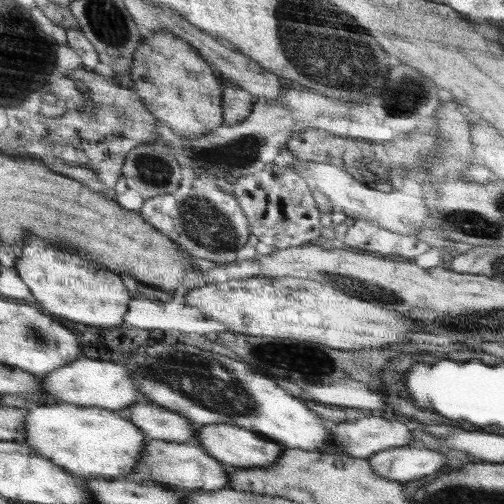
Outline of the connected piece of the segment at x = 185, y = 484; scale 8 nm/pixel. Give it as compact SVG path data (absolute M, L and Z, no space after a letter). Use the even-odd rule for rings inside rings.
M149 439L146 442L143 456L139 459L139 466L132 470L130 479L139 483L158 482L170 489L182 488L191 492L194 490L212 491L229 487L231 482L229 468L193 442L178 443Z

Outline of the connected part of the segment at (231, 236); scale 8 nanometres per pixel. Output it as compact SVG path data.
M198 176L182 182L172 194L145 199L138 213L194 258L216 263L231 263L250 236L249 219L240 210L235 195L224 192L214 183L202 181Z

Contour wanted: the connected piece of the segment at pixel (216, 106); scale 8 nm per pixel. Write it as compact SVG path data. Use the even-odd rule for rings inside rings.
M154 32L149 38L142 38L142 43L137 47L138 54L134 54L134 61L130 67L130 78L134 82L133 90L140 96L145 108L154 114L156 120L162 123L167 130L177 136L200 137L216 127L224 124L224 106L222 102L222 88L208 66L208 62L188 42L172 34L172 32Z

